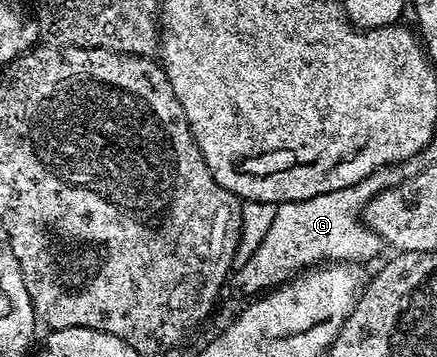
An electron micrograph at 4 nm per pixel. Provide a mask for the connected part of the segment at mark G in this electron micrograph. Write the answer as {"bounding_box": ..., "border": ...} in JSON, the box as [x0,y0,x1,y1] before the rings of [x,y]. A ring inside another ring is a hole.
{"bounding_box":[229,166,402,298],"border":[[[384,166],[346,189],[322,193],[310,200],[279,203],[268,233],[250,259],[231,273],[229,287],[240,296],[252,298],[280,285],[289,275],[325,260],[357,264],[372,259],[384,243],[362,221],[365,204],[376,194],[402,182],[401,178],[392,178],[392,166]]]}

